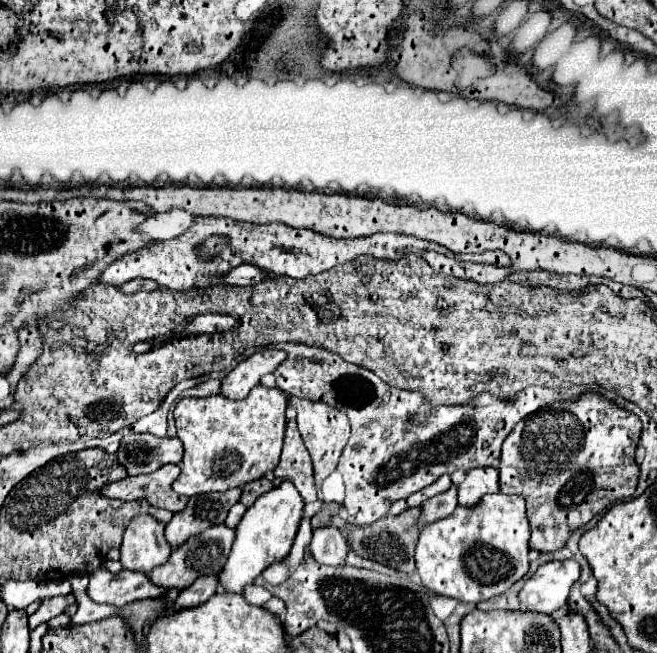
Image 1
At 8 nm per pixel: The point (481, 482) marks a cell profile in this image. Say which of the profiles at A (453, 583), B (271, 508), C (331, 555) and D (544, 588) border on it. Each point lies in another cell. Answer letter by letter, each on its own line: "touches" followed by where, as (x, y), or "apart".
A: touches (478, 501)
B: apart
C: apart
D: apart

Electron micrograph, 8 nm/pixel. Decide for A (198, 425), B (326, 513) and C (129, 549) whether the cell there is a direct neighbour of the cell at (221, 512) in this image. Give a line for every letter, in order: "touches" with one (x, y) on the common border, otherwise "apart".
A: touches (215, 492)
B: apart
C: touches (166, 539)

